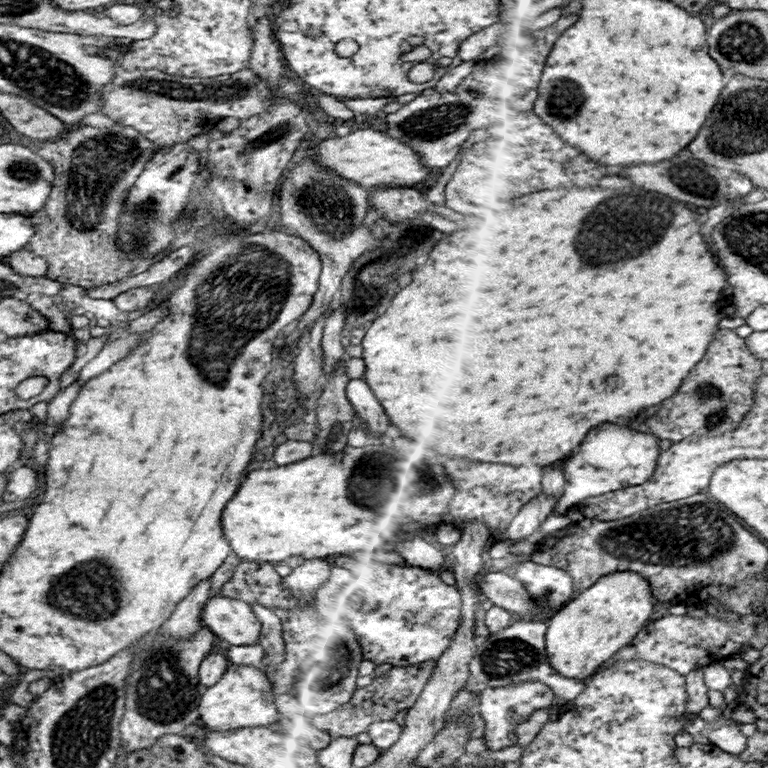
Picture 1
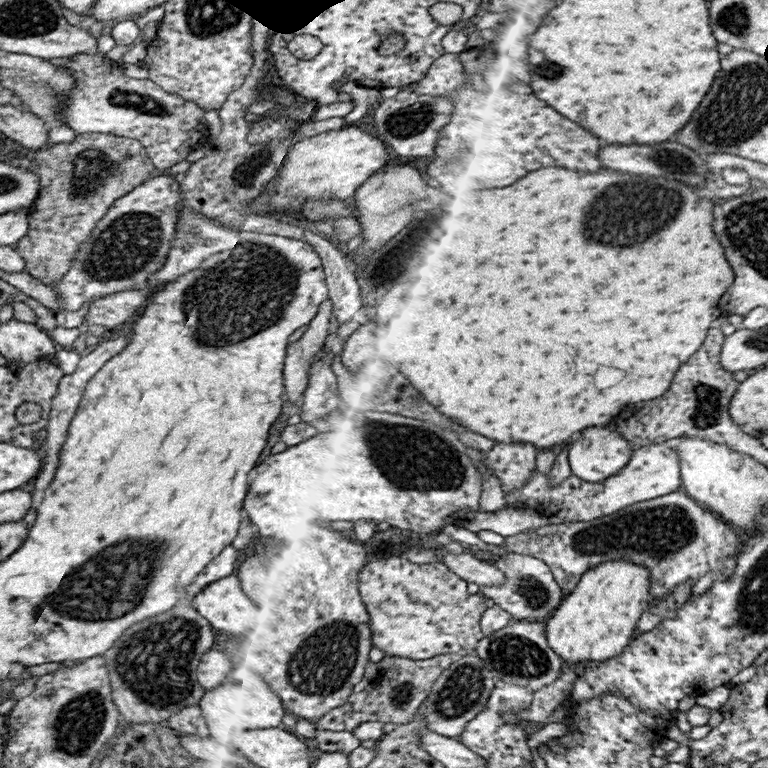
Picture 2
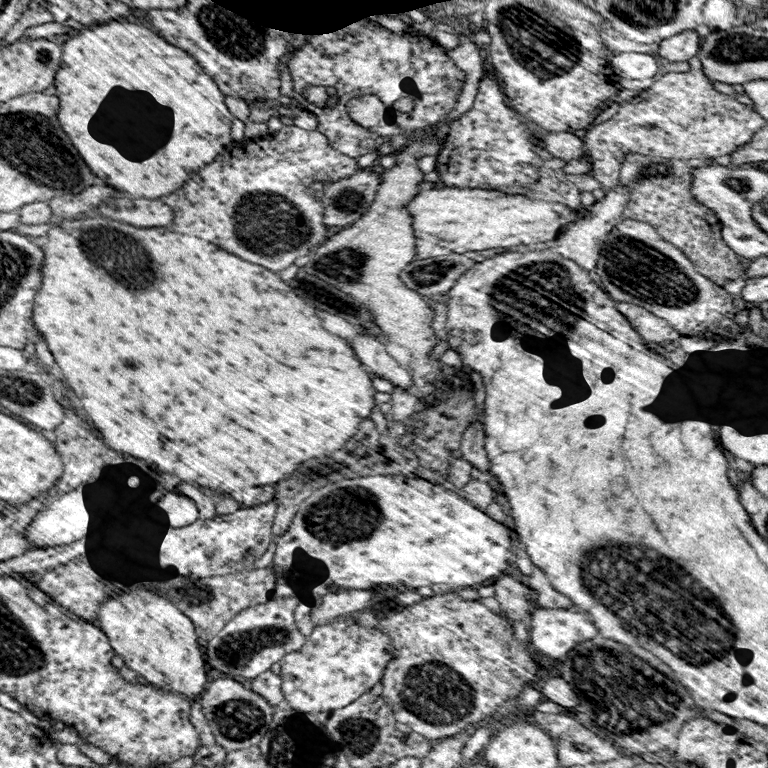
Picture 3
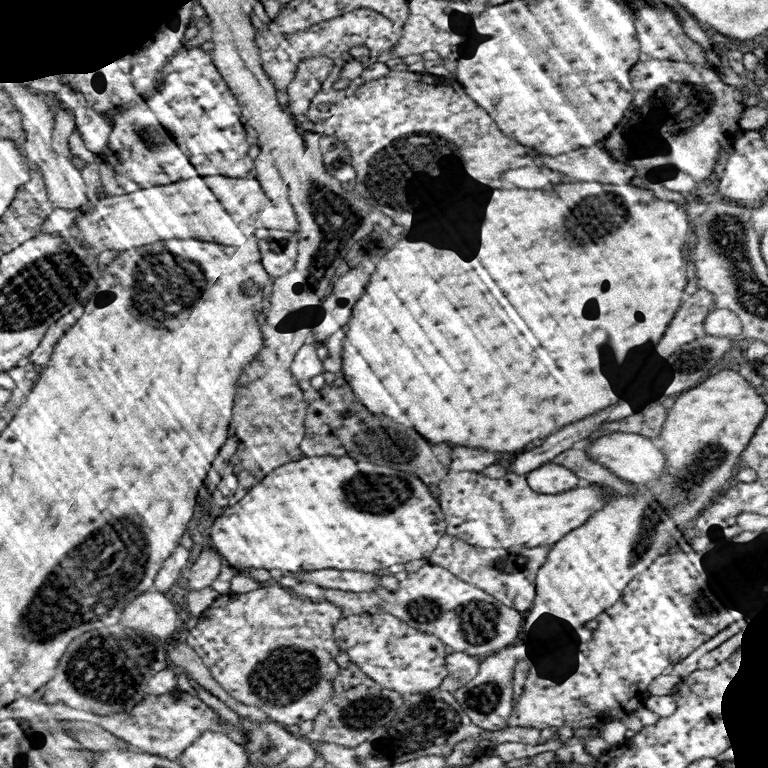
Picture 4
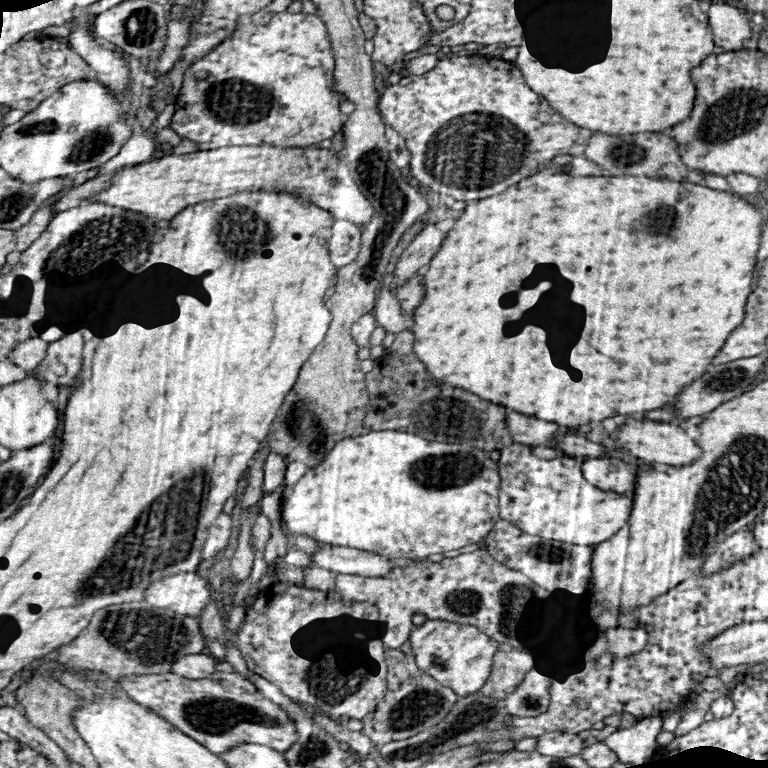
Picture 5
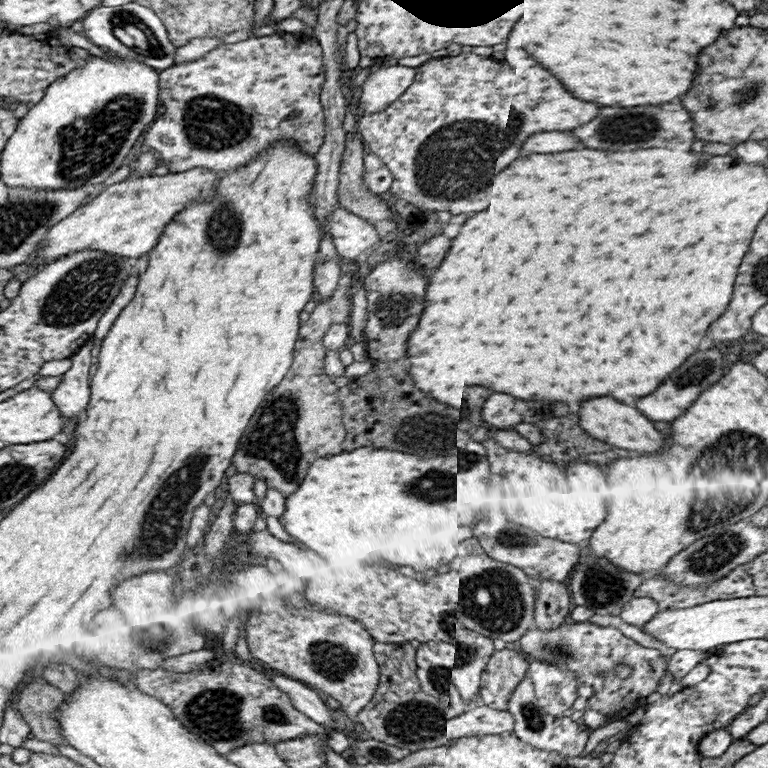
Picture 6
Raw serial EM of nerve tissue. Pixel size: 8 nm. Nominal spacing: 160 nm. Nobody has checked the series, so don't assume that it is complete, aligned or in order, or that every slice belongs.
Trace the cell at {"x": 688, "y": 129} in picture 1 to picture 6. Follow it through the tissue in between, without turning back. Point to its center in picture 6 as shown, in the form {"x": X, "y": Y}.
{"x": 621, "y": 33}

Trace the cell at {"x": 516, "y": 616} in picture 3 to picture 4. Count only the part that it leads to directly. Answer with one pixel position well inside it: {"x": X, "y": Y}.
{"x": 209, "y": 566}

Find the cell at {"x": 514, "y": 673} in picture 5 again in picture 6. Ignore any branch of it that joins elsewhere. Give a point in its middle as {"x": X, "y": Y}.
{"x": 505, "y": 670}

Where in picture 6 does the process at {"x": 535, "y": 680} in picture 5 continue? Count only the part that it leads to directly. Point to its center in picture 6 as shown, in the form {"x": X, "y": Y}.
{"x": 529, "y": 723}

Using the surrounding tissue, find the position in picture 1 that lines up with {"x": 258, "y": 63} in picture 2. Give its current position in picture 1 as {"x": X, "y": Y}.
{"x": 263, "y": 48}

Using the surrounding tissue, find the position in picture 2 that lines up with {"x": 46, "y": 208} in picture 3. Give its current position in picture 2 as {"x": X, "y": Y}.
{"x": 723, "y": 163}

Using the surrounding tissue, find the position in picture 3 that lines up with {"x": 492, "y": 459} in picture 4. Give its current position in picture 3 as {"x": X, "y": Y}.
{"x": 226, "y": 489}

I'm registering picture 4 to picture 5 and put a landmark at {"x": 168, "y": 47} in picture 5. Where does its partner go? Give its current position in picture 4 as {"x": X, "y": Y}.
{"x": 80, "y": 87}

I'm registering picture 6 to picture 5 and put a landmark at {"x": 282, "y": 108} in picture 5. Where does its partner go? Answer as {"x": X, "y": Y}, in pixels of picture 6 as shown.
{"x": 265, "y": 127}

